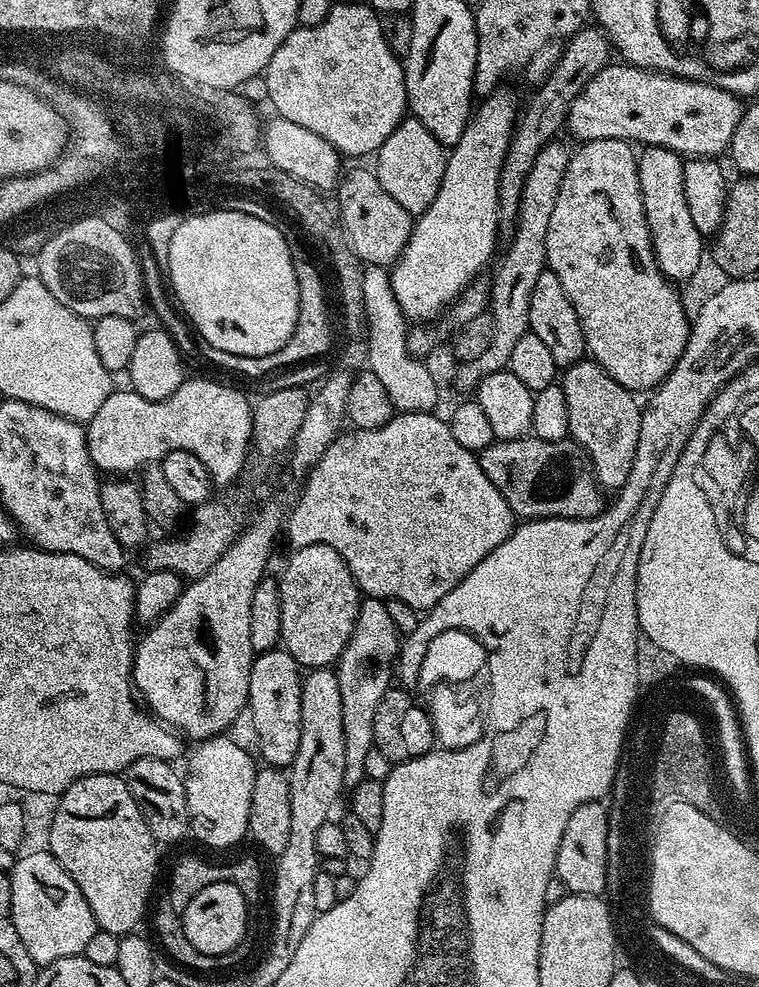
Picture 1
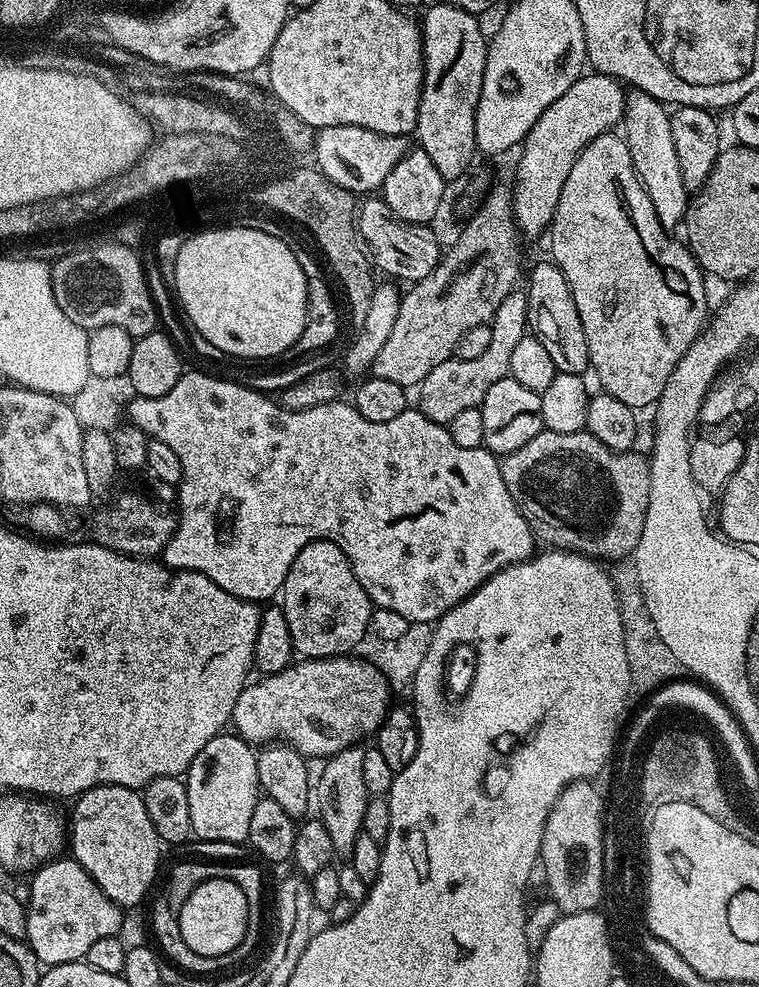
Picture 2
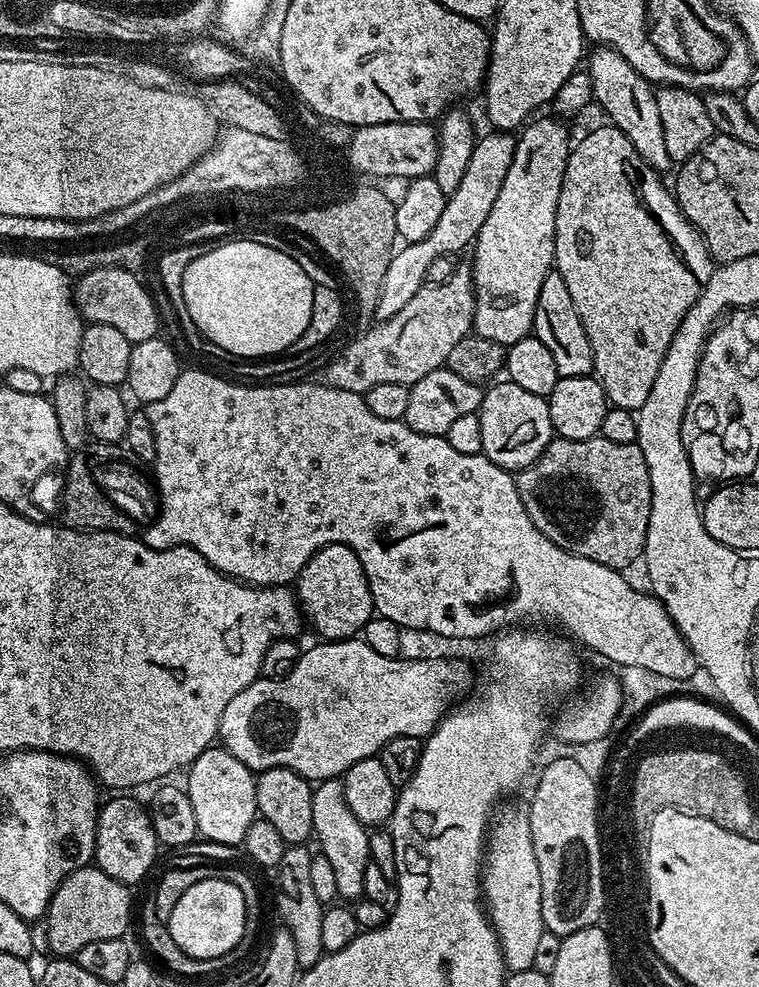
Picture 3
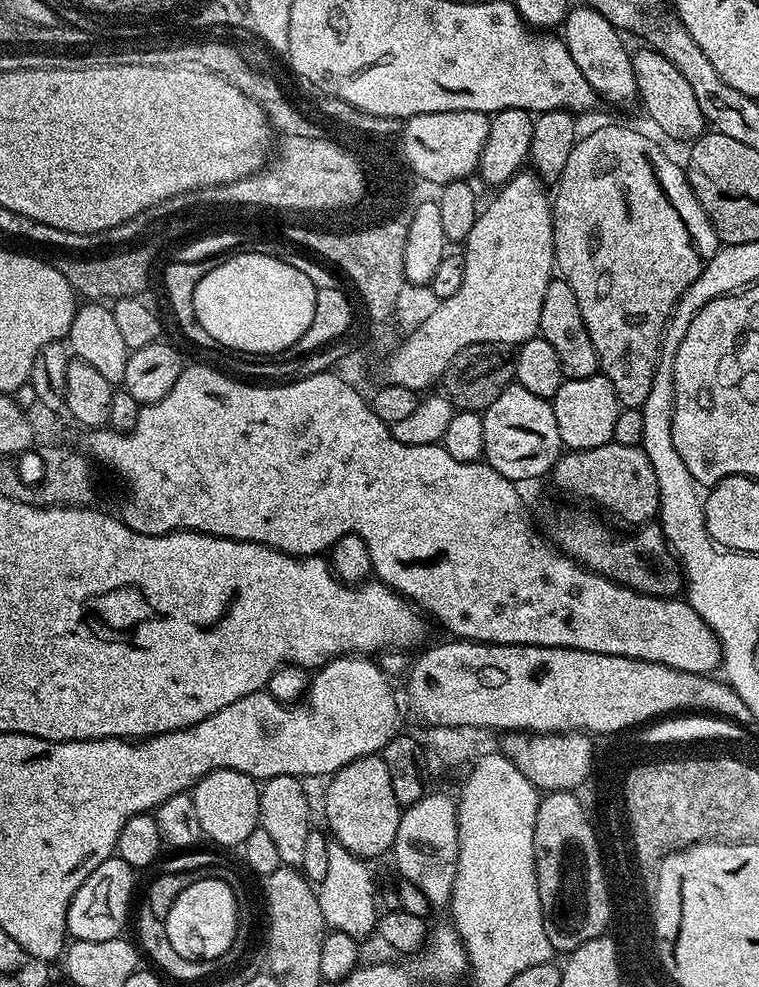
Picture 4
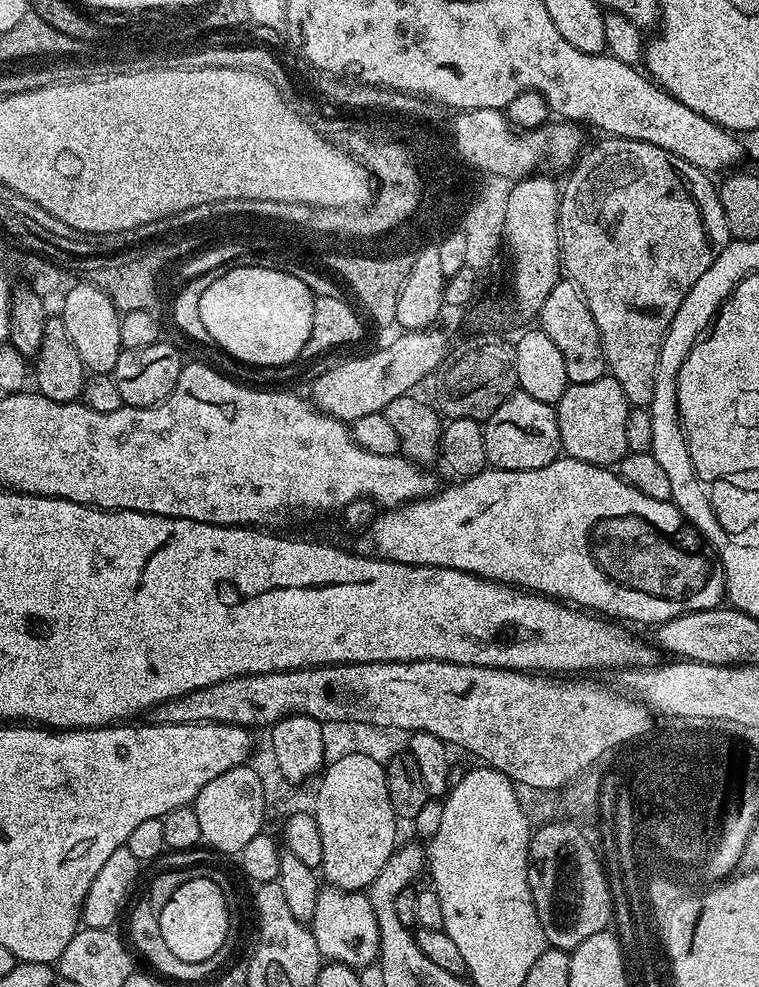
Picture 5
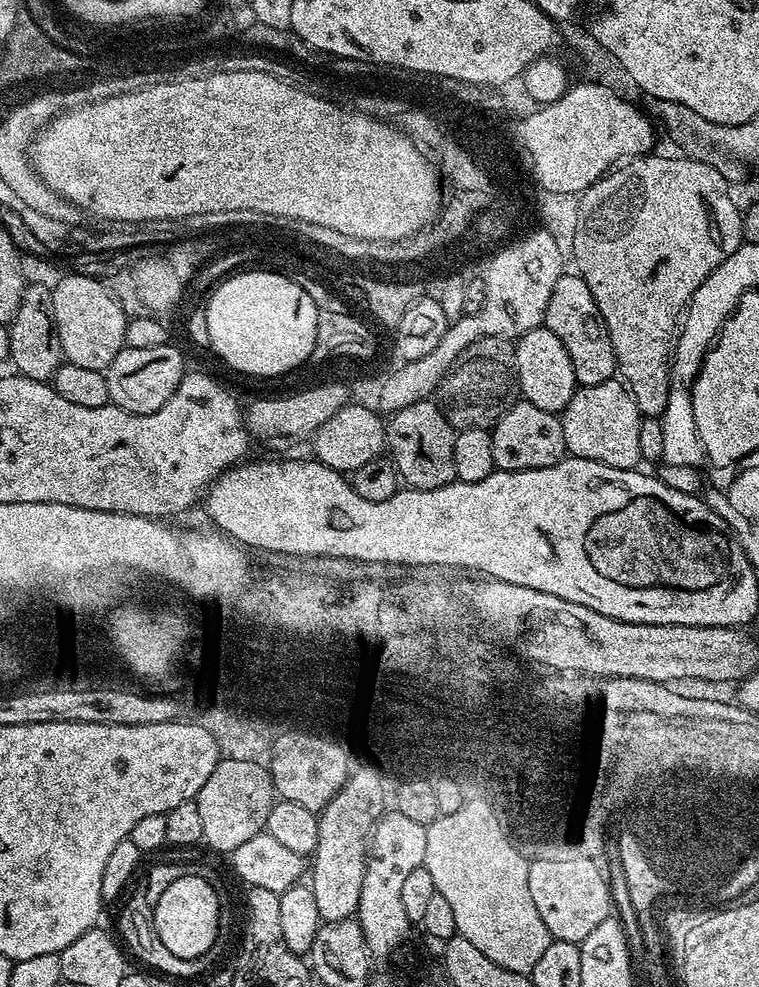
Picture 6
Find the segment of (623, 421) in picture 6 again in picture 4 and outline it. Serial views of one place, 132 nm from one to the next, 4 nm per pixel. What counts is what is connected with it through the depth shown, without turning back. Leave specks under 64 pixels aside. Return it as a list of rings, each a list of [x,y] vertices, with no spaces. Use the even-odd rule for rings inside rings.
[[[602,375],[577,380],[565,379],[550,403],[558,422],[558,434],[565,449],[581,452],[612,443],[614,421],[620,413],[620,403],[614,394],[614,386]]]

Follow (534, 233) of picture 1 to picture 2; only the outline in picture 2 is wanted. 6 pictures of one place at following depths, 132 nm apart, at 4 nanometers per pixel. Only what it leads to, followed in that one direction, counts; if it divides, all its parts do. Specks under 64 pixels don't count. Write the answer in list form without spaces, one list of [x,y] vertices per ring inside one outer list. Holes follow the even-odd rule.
[[[513,290],[506,294],[506,298],[502,298],[502,306],[498,306],[491,326],[492,337],[486,354],[481,354],[473,360],[447,360],[434,366],[434,370],[426,374],[426,378],[418,386],[418,411],[426,418],[430,418],[436,424],[447,426],[462,410],[479,408],[486,398],[486,390],[490,390],[490,386],[494,386],[494,382],[498,382],[503,376],[509,375],[510,357],[518,347],[518,342],[522,342],[522,338],[529,331],[527,291]]]

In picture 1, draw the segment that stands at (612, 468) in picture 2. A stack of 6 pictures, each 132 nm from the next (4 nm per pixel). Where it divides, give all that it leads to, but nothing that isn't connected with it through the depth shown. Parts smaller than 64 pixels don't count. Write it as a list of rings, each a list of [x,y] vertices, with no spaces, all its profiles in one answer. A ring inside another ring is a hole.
[[[525,434],[516,440],[494,439],[492,444],[479,451],[478,459],[486,478],[494,482],[517,517],[581,520],[596,516],[606,507],[605,493],[596,483],[584,451],[571,438],[546,442]]]

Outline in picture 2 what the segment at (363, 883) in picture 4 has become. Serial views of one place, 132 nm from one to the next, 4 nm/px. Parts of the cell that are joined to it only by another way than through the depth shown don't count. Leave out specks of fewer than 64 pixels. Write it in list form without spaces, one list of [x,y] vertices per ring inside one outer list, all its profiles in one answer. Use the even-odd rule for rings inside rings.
[[[353,746],[327,757],[323,761],[324,769],[320,772],[320,781],[315,781],[314,784],[314,808],[320,811],[317,812],[318,818],[325,824],[326,831],[330,834],[330,839],[333,842],[333,853],[337,857],[351,857],[354,842],[364,831],[364,815],[370,799],[366,790],[366,782],[362,779],[362,758],[364,754],[365,749],[363,747]]]

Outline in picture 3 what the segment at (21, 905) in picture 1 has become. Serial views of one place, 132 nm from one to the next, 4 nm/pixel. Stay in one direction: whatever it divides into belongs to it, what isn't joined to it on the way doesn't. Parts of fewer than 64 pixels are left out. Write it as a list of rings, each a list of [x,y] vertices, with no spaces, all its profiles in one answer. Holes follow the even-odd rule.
[[[89,866],[71,872],[58,886],[58,890],[52,895],[52,901],[48,903],[46,921],[48,920],[48,944],[56,951],[55,955],[60,958],[72,958],[82,946],[89,942],[98,942],[101,938],[121,938],[128,928],[128,923],[133,923],[134,908],[132,912],[132,896],[129,885],[120,884],[110,874],[102,869]]]

